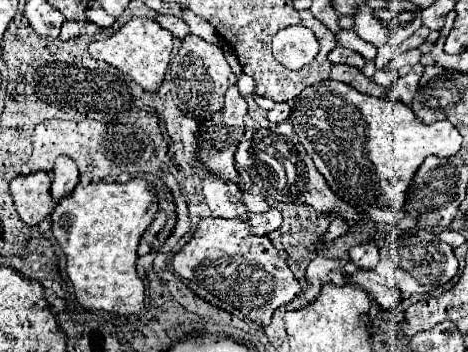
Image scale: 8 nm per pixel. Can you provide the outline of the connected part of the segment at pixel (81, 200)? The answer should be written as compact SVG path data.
M131 179L127 183L89 183L77 185L71 195L63 197L53 215L51 229L53 235L67 257L67 277L75 287L75 295L85 309L103 309L117 315L133 315L143 309L145 287L137 277L137 245L143 231L149 227L157 213L157 199L153 189L145 179Z

